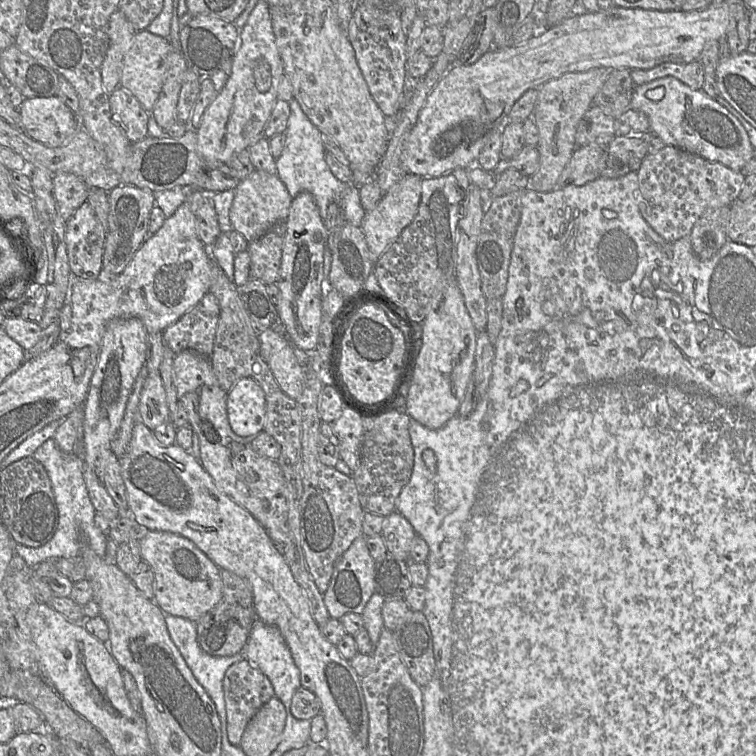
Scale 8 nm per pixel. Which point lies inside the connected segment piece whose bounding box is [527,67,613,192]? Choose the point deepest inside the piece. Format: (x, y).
(561, 103)

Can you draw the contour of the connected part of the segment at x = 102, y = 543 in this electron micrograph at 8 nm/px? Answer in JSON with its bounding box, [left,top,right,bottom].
[15,438,107,567]

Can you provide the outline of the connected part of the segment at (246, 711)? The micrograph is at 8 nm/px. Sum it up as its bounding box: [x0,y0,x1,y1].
[223,659,274,746]

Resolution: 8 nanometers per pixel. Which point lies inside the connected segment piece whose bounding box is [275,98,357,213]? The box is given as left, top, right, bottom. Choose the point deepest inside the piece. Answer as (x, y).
(301, 167)

